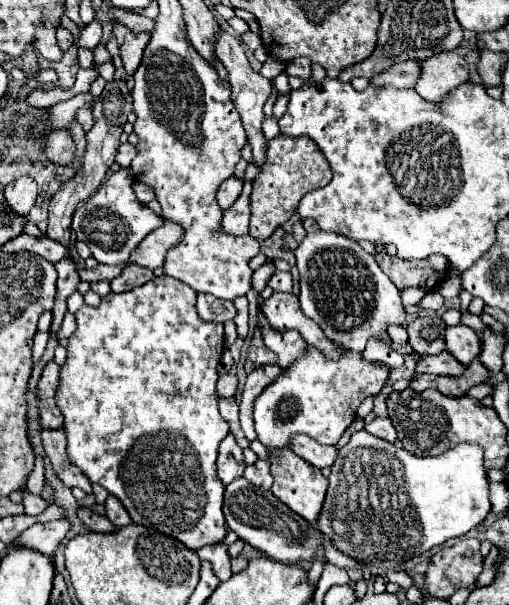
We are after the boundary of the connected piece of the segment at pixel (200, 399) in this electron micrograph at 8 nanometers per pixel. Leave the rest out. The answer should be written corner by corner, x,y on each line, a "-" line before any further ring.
152,278
150,282
142,284
140,288
114,294
110,292
108,296
102,298
102,304
92,308
92,306
82,306
76,314
76,332
68,340
68,360
62,366
60,374
60,386
58,386
58,408
64,414
64,432
68,436
68,456
70,460
90,478
90,482
96,482
104,486
112,496
116,496
126,512
130,514
134,524
142,524
146,528
158,530
178,542
182,542
188,550
198,550
208,544
218,544
226,536
226,522
222,514
222,494
224,494
224,484
216,474
216,454
218,454
218,444
222,438
228,434
228,422
220,416
218,412
218,394
216,394
216,380
218,372
216,366
220,362
222,350
224,350
224,326
218,322
206,322
198,316
196,312
196,292
170,278

